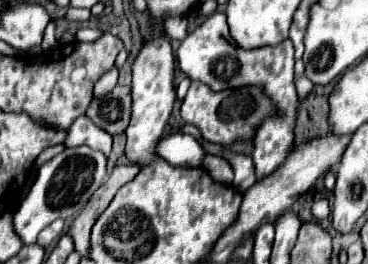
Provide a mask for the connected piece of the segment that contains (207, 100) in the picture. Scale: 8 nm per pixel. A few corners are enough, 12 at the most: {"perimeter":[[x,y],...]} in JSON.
{"perimeter":[[193,81],[181,117],[211,143],[251,139],[273,113],[259,87]]}

